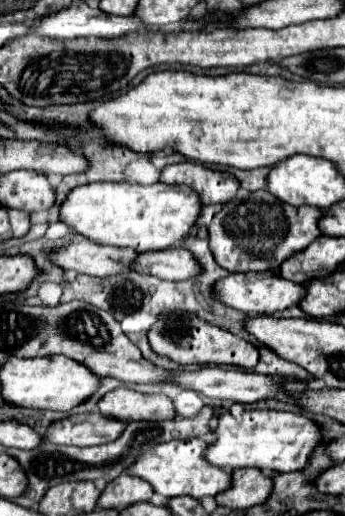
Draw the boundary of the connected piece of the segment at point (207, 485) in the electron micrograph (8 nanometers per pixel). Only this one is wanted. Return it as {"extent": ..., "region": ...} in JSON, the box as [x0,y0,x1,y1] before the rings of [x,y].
{"extent":[126,438,230,500],"region":[[[198,438],[172,440],[166,444],[158,444],[152,450],[136,456],[134,462],[126,468],[126,474],[148,480],[152,484],[154,492],[162,494],[164,498],[188,494],[196,500],[202,500],[206,496],[218,494],[220,490],[228,490],[228,486],[230,486],[230,474],[204,460],[206,448],[208,448],[208,442],[202,442]]]}

